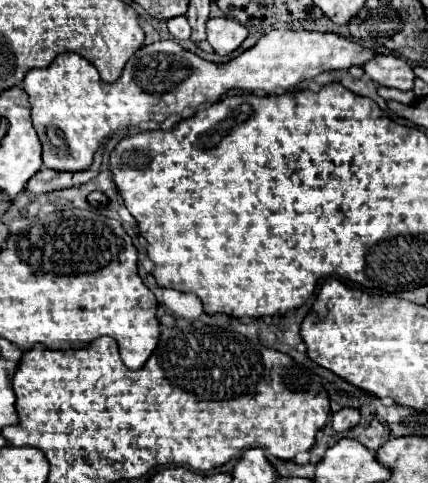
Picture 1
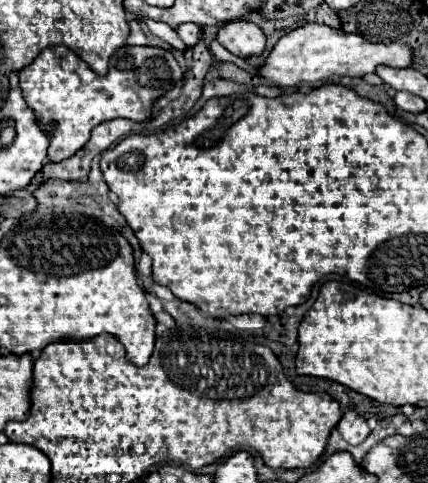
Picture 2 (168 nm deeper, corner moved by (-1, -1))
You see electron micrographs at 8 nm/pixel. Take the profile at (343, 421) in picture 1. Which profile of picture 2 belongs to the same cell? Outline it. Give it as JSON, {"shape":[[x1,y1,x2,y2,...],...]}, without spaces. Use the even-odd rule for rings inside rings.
{"shape":[[347,411,341,421,337,423,337,431,341,433,341,437,351,443,351,445,359,445,365,441,365,437,371,433,367,421,355,413,355,411]]}

